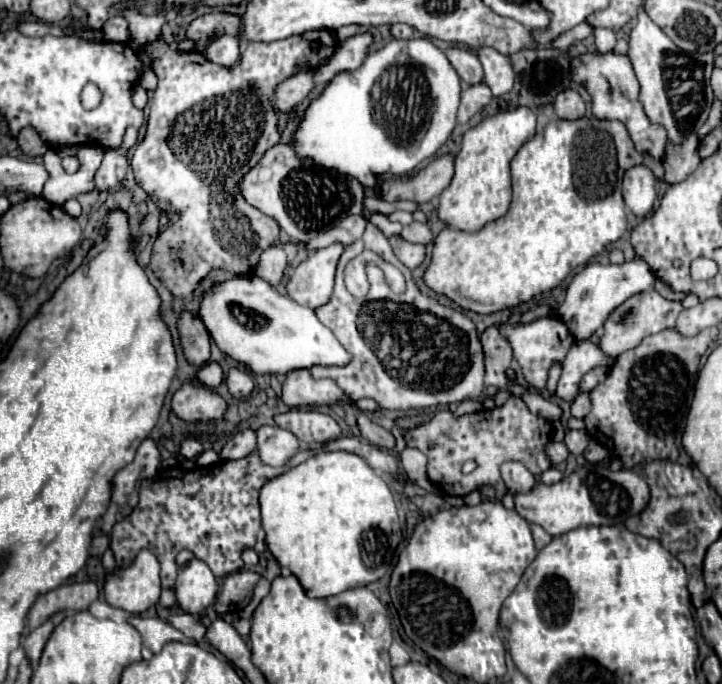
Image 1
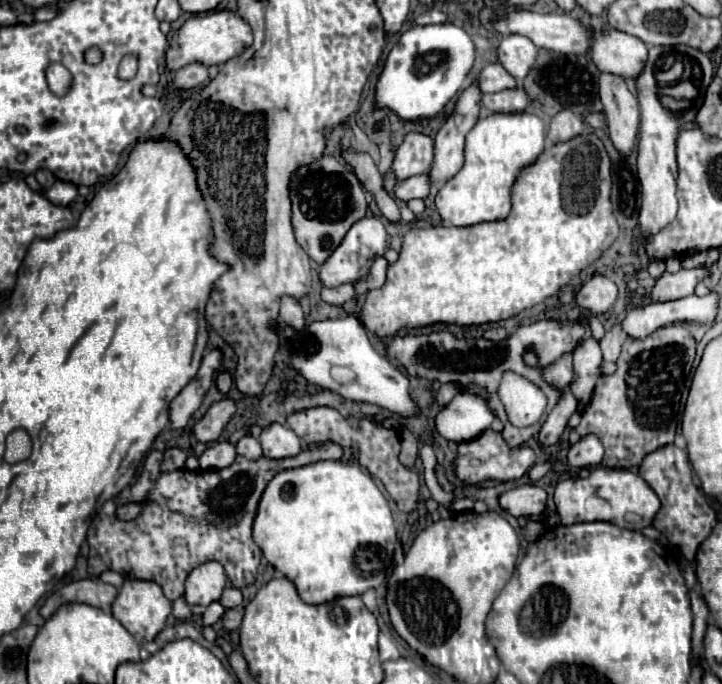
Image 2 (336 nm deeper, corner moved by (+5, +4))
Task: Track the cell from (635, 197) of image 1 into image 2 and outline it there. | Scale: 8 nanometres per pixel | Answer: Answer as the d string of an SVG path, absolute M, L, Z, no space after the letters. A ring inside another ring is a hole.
M601 74L599 96L605 108L611 140L619 152L629 152L635 144L639 126L639 104L623 78Z

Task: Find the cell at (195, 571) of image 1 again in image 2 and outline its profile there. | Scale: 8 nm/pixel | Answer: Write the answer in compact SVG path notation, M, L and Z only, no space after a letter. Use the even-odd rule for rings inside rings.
M205 562L197 566L185 582L185 600L201 606L209 606L211 602L221 598L221 592L227 584L225 570L219 562Z

